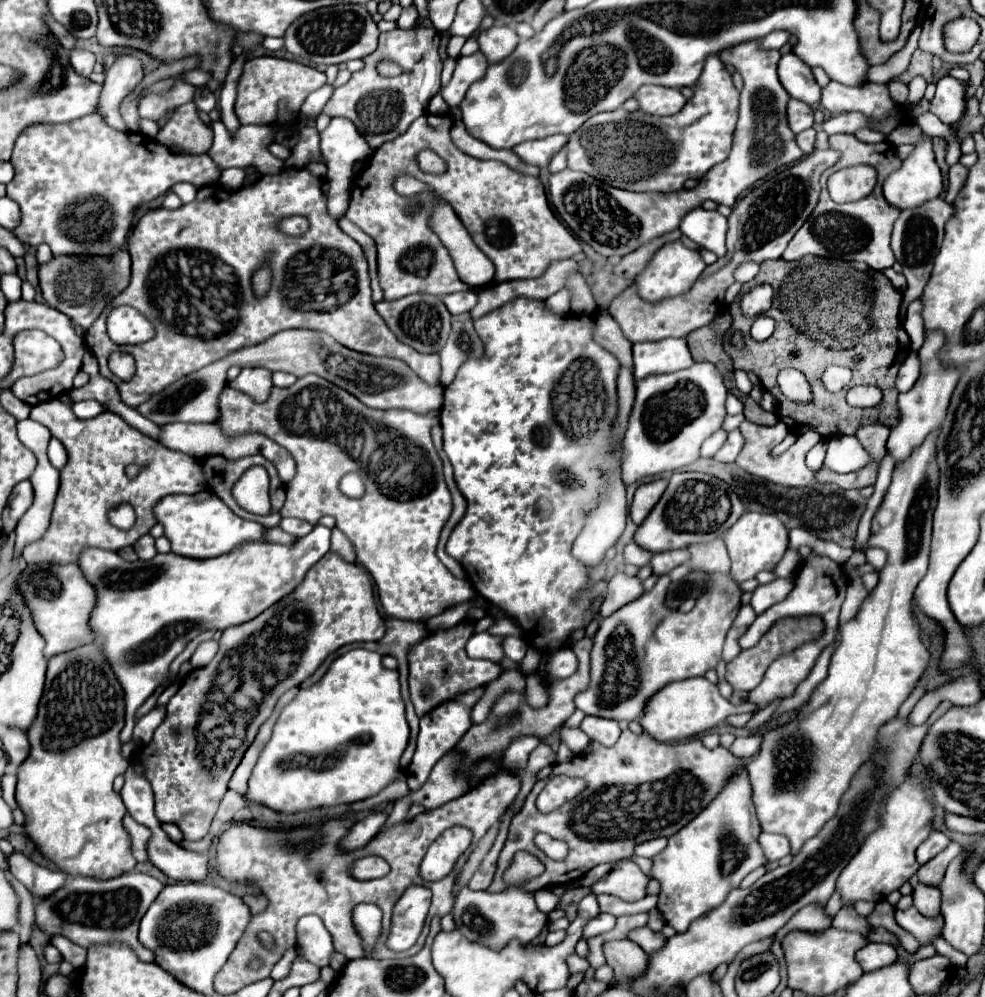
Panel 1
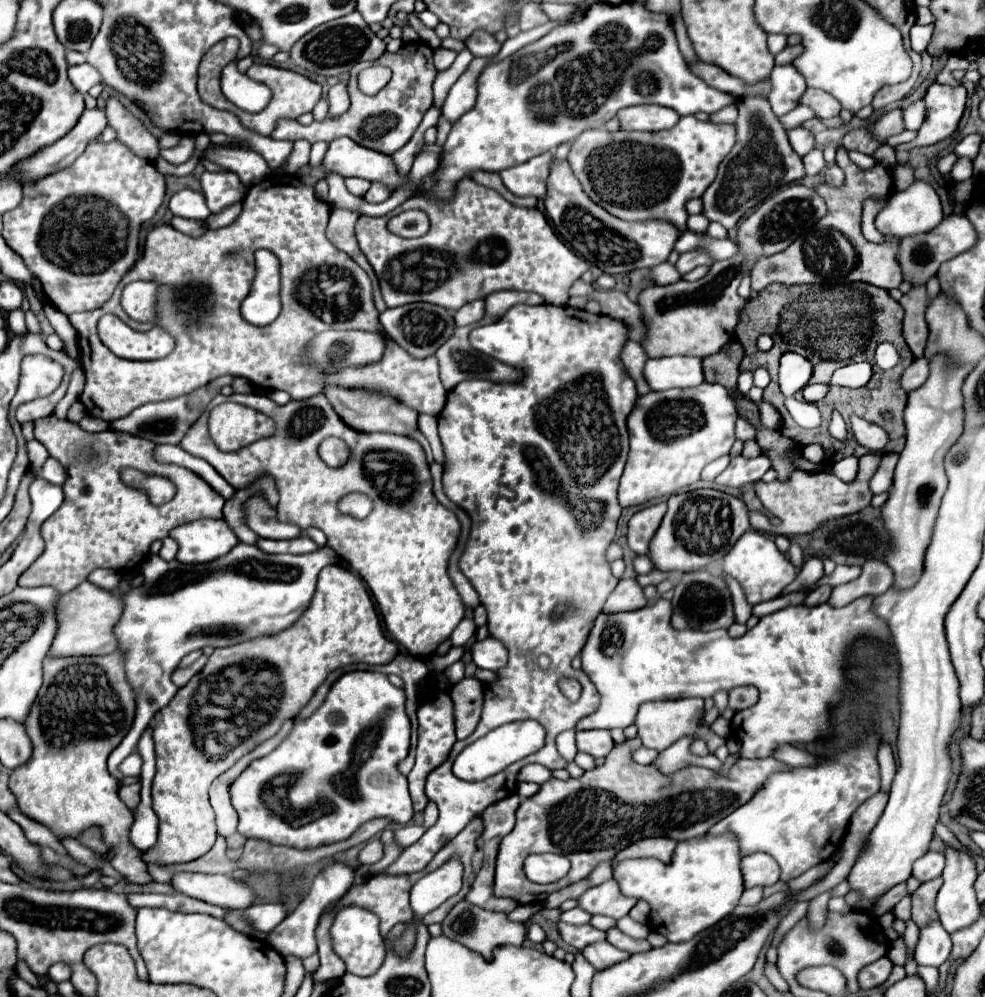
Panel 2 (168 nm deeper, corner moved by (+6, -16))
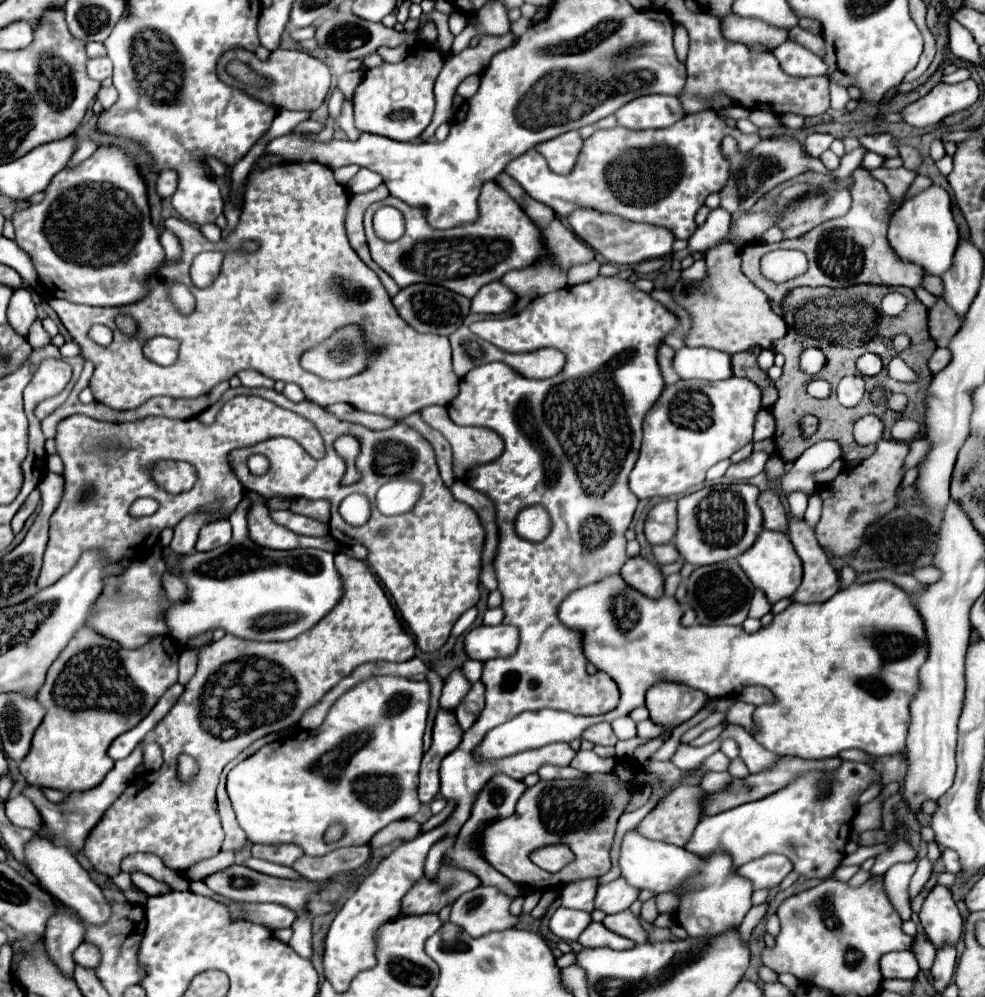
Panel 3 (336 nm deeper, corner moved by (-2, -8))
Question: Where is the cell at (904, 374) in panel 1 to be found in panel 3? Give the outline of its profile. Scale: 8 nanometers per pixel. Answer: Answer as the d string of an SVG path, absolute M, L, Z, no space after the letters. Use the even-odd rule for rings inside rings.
M937 348L937 350L933 352L933 356L929 358L929 368L931 368L931 374L941 372L941 370L949 364L949 360L951 360L949 350L947 350L947 348Z

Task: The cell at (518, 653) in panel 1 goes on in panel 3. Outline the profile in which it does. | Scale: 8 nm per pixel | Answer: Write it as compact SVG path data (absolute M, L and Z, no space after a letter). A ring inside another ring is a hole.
M479 626L465 636L465 650L469 658L485 662L491 658L507 658L515 654L519 632L515 626Z

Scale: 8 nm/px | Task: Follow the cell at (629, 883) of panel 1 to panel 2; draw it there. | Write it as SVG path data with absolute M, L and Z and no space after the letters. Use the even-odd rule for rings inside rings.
M609 880L601 886L595 886L579 898L579 908L587 910L589 914L611 916L613 920L627 916L635 904L637 904L635 898L627 898L619 892L619 884L615 880Z

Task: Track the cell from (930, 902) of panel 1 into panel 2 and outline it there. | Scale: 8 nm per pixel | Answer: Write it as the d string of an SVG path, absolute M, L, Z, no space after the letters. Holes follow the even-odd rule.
M931 922L929 928L923 928L915 948L915 962L919 966L939 968L951 954L951 938L941 928L939 922Z

